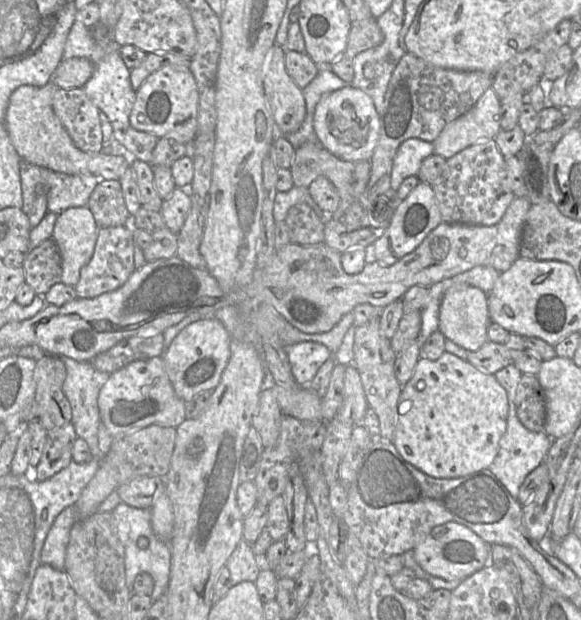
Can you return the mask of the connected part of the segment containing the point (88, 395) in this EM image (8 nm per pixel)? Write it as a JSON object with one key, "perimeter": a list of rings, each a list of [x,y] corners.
{"perimeter":[[[58,356],[66,367],[66,378],[63,382],[63,392],[72,408],[71,423],[75,428],[77,436],[88,444],[94,459],[103,460],[98,448],[98,428],[101,422],[98,408],[98,395],[109,379],[110,374],[97,370],[90,361],[76,361],[68,356]]]}

